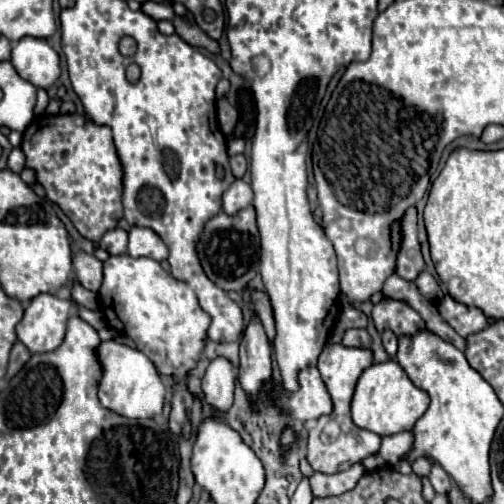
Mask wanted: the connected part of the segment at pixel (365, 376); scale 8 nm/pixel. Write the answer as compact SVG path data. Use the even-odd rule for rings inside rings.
M387 360L381 364L371 364L359 378L353 402L351 402L351 414L353 422L359 428L371 430L379 436L389 436L397 434L403 430L411 430L415 422L425 414L429 406L429 396L425 390L417 388L405 370L397 364L397 360Z

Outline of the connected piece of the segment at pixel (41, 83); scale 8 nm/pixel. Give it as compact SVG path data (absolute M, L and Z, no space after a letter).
M25 36L13 46L11 64L35 88L49 88L59 78L59 56L43 38Z

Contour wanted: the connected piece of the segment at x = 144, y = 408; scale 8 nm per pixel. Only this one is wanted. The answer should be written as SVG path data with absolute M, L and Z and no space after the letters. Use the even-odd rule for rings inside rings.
M103 340L95 348L95 356L101 364L101 380L99 380L99 402L125 418L153 418L161 414L165 402L165 386L153 366L153 362L139 350L119 344L115 340Z

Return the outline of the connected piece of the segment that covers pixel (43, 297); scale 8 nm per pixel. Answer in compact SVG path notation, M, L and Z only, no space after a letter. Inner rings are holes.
M39 294L25 308L23 320L17 324L17 338L33 352L55 350L65 338L65 324L73 304L55 294Z

